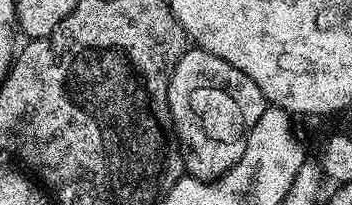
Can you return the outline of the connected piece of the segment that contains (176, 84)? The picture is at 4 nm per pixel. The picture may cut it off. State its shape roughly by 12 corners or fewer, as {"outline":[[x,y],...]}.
{"outline":[[197,46],[168,86],[185,171],[217,180],[268,107]]}

